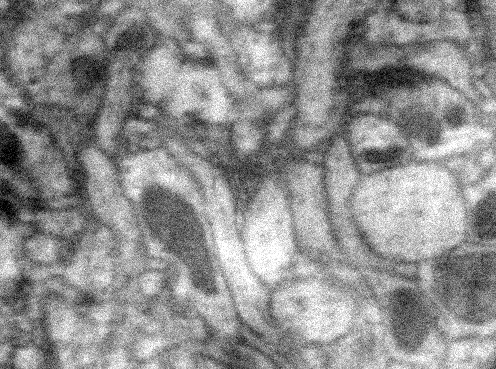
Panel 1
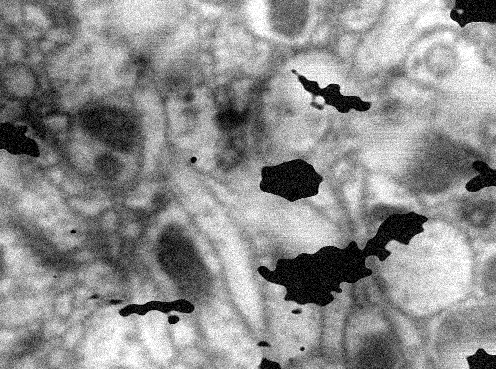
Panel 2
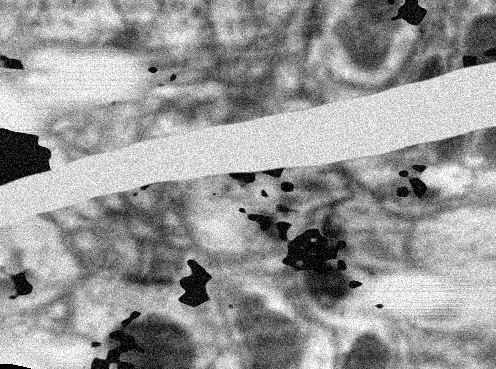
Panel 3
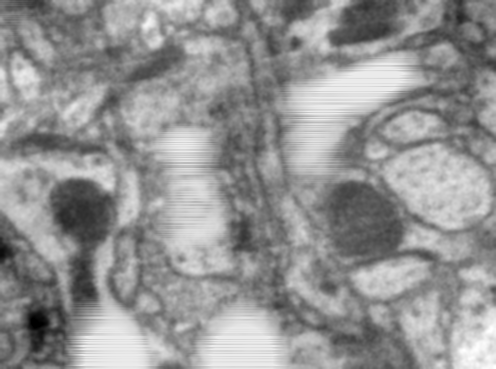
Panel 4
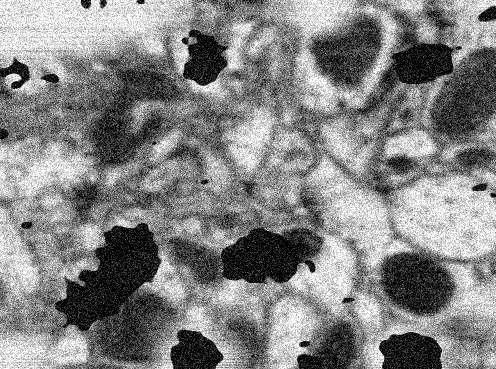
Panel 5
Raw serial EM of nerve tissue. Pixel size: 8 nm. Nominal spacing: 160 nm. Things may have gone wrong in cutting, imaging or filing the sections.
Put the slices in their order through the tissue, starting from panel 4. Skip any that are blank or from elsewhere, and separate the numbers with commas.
4, 1, 2, 5, 3

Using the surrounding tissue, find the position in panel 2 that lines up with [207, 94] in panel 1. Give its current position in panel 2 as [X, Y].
[238, 153]

